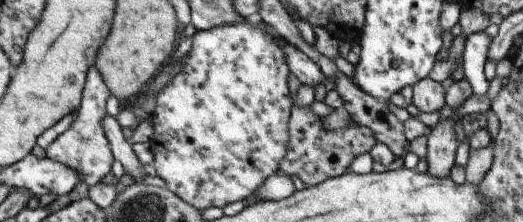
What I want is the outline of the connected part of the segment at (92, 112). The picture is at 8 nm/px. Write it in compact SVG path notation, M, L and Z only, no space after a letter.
M90 67L88 73L86 73L86 83L84 83L84 89L82 89L82 99L80 99L74 121L68 125L66 131L59 133L44 149L45 156L48 159L76 171L78 179L84 181L88 186L94 185L109 173L113 161L108 140L104 131L102 131L102 127L100 127L102 115L106 114L104 103L108 96L108 88L102 83L98 71L94 67Z

